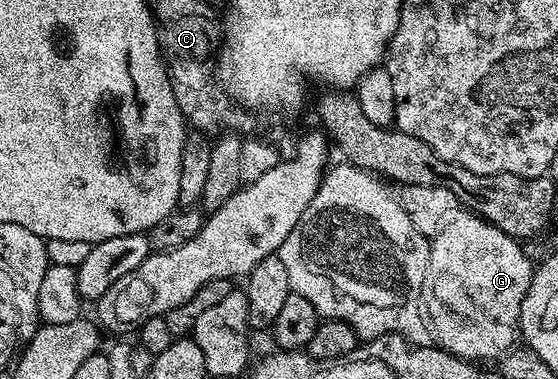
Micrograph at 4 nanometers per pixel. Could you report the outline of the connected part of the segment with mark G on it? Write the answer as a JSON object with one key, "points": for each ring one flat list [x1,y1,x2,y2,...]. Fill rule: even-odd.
{"points":[[460,209,445,217,444,223,430,240,431,252,427,264,427,276,423,282,425,315,433,332,434,342,450,355,468,361,492,359,498,361,516,346,520,338,519,314,521,301,531,284,533,262,522,251,520,240,507,235,487,222,482,215]]}

